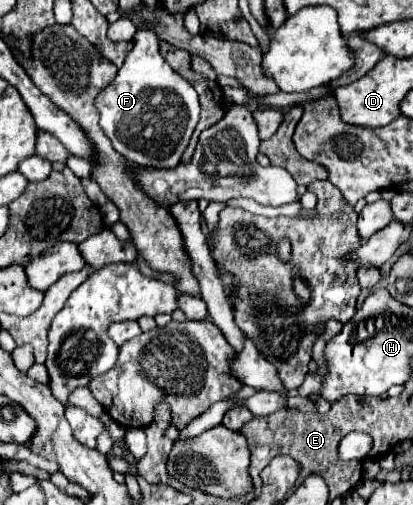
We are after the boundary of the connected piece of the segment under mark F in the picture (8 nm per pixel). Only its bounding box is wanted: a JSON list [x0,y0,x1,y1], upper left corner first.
[95,30,199,168]

